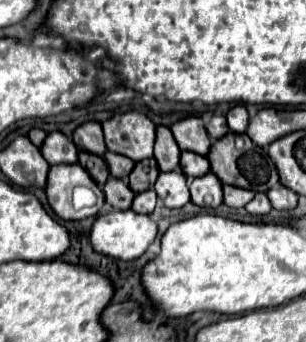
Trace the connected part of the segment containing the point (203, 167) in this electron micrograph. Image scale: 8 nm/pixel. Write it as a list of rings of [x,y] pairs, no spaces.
[[[183,151],[181,153],[181,171],[183,171],[183,175],[187,175],[191,179],[201,177],[201,175],[209,173],[209,161],[207,161],[207,157]]]

